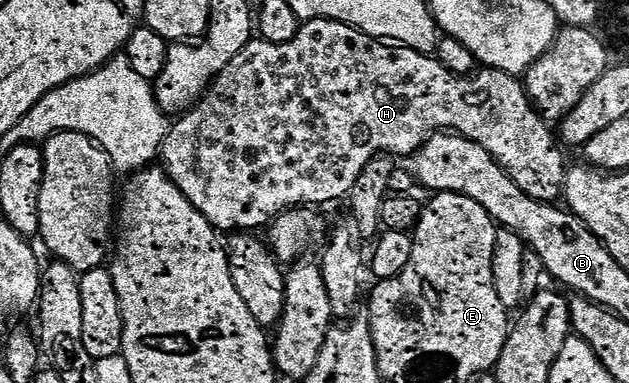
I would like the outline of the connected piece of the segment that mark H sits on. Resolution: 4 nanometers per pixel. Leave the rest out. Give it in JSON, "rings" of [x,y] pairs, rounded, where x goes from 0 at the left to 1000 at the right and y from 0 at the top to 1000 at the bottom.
{"rings":[[[491,50],[477,68],[472,97],[466,97],[466,107],[453,107],[453,117],[434,117],[420,102],[401,99],[399,110],[390,117],[390,128],[383,128],[383,138],[377,138],[377,149],[370,149],[370,159],[364,159],[364,170],[358,170],[353,191],[337,211],[329,245],[308,279],[283,303],[270,324],[256,386],[256,436],[272,465],[275,483],[281,483],[288,504],[294,504],[307,546],[318,551],[326,577],[340,587],[343,603],[405,608],[410,606],[410,593],[423,595],[439,567],[453,559],[455,551],[466,551],[471,540],[526,530],[531,520],[550,522],[556,512],[561,483],[568,475],[568,462],[598,405],[653,410],[671,384],[682,355],[693,347],[722,347],[765,379],[765,389],[771,389],[771,399],[777,399],[777,410],[784,410],[784,420],[797,431],[797,441],[817,473],[822,493],[841,504],[841,514],[847,514],[857,530],[887,533],[898,509],[905,426],[895,418],[893,389],[897,386],[884,345],[881,352],[870,332],[874,332],[871,313],[865,311],[844,272],[844,256],[838,251],[838,232],[830,204],[801,185],[779,180],[757,183],[754,196],[722,196],[685,144],[672,144],[668,133],[658,133],[639,117],[617,117],[607,102],[595,102],[591,91],[582,91],[579,81],[569,81],[564,70],[528,50]]]}

